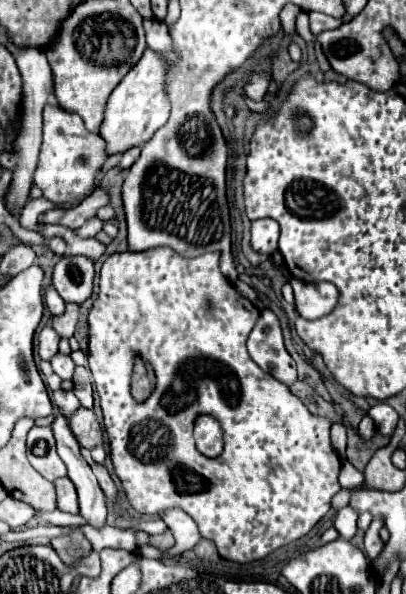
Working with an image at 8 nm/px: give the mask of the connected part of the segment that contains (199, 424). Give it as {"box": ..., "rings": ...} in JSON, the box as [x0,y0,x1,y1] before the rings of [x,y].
{"box":[194,415,224,457],"rings":[[[198,415],[194,423],[194,437],[196,447],[206,457],[218,457],[224,449],[224,431],[212,415]]]}

